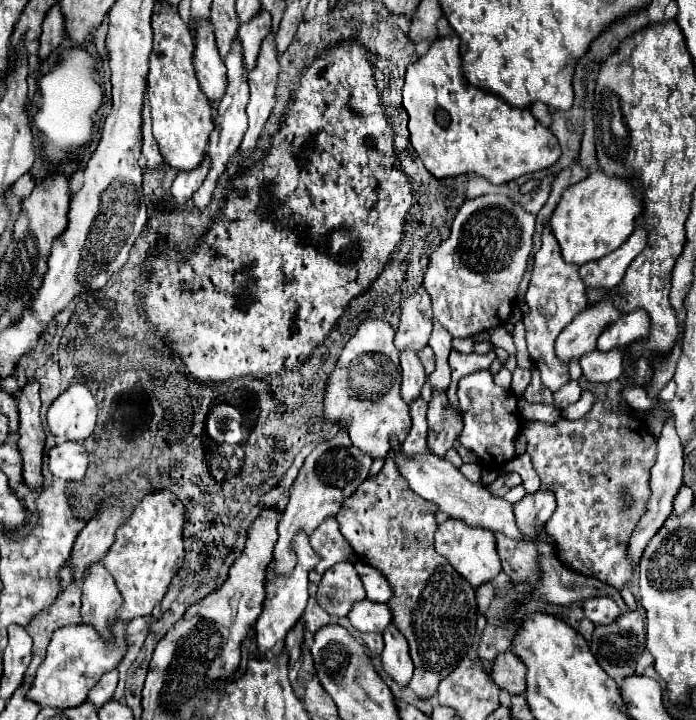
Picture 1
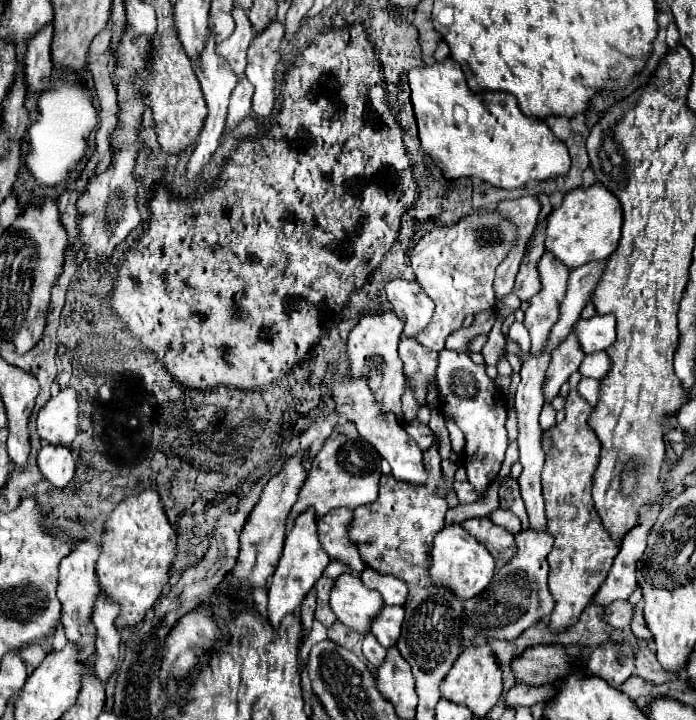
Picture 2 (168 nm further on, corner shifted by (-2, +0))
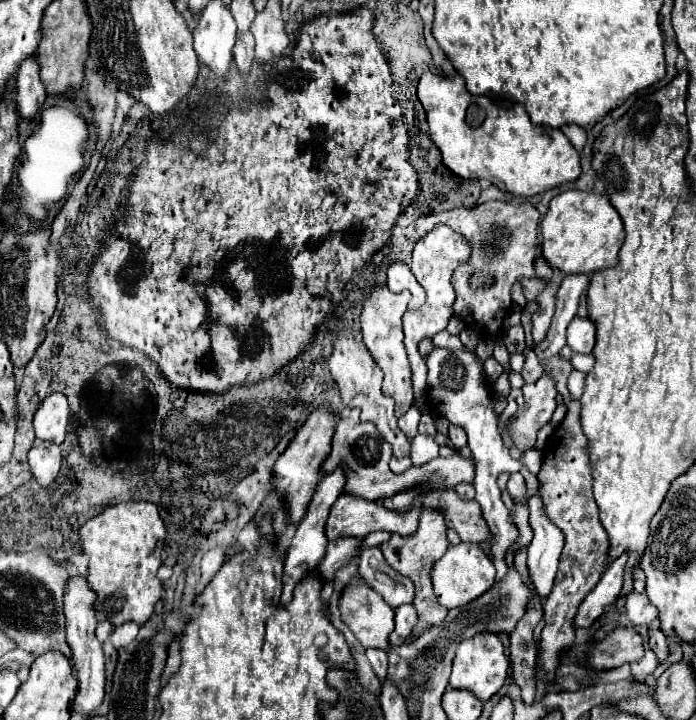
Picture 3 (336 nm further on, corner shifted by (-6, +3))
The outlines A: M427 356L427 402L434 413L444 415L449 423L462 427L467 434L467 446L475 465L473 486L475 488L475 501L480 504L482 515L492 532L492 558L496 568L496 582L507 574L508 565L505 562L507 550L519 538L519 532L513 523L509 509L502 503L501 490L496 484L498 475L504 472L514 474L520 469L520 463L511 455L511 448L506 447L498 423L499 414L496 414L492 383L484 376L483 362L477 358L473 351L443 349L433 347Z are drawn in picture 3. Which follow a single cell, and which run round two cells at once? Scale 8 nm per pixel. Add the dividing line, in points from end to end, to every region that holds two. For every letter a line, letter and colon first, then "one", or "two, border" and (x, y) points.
A: one

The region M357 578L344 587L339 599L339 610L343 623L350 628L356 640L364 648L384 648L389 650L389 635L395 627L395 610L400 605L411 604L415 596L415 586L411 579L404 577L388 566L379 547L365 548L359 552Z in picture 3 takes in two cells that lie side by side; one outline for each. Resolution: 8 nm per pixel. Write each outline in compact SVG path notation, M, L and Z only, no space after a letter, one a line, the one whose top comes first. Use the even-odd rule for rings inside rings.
M379 547L365 548L359 552L357 579L382 595L385 603L393 609L411 604L415 596L415 586L411 579L404 577L388 566Z
M353 579L344 587L339 599L339 610L343 623L350 628L356 640L364 648L384 648L389 650L389 635L395 627L395 609L385 603L382 595L367 587L360 580Z

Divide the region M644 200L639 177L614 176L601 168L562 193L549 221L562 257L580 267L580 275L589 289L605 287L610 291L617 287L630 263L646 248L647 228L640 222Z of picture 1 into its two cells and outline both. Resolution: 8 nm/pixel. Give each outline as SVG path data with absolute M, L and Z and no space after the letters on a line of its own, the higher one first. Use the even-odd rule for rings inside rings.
M601 168L568 186L549 219L565 262L579 267L619 248L640 223L644 200L639 177L614 176Z
M640 222L619 248L606 256L601 256L598 260L579 266L580 275L586 286L589 289L605 287L608 291L617 287L622 282L628 266L646 248L647 242L646 225Z

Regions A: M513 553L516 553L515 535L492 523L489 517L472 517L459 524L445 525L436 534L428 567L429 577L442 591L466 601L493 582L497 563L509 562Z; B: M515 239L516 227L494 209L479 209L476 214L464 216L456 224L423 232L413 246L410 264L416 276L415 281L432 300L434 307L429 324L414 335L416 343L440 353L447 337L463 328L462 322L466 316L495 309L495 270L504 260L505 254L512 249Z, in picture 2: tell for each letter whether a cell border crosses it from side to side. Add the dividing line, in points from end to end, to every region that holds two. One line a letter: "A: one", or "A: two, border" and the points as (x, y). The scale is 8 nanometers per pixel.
A: two, border (458, 525), (461, 525), (478, 541), (496, 563)
B: one

